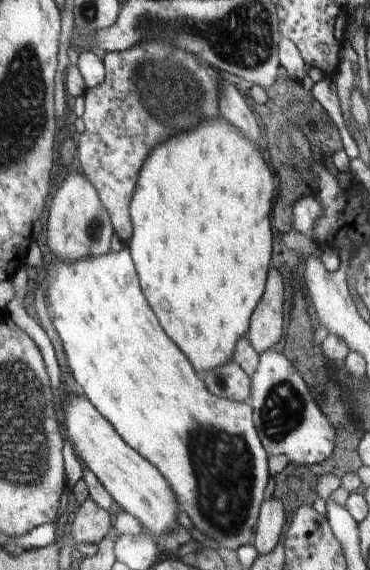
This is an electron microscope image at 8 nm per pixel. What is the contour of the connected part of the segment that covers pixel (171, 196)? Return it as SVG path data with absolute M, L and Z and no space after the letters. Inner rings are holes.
M222 117L200 121L192 129L178 133L178 135L172 135L164 143L156 145L154 149L148 151L146 161L142 163L142 167L138 171L134 195L130 199L130 209L128 209L130 211L130 223L132 223L132 237L126 243L126 249L130 251L134 269L138 273L144 299L148 301L152 313L156 315L156 319L162 325L168 339L184 353L184 357L190 361L190 365L196 373L222 367L226 361L232 359L234 345L238 343L240 337L244 337L248 333L250 315L254 313L254 307L258 305L258 301L264 297L266 277L268 277L268 269L270 269L270 249L272 249L272 235L270 235L272 233L270 231L270 211L272 211L272 203L274 203L272 177L274 175L268 169L268 165L264 163L264 159L260 157L258 147L254 147L254 141L248 139L242 131L238 131L232 123L228 123Z

